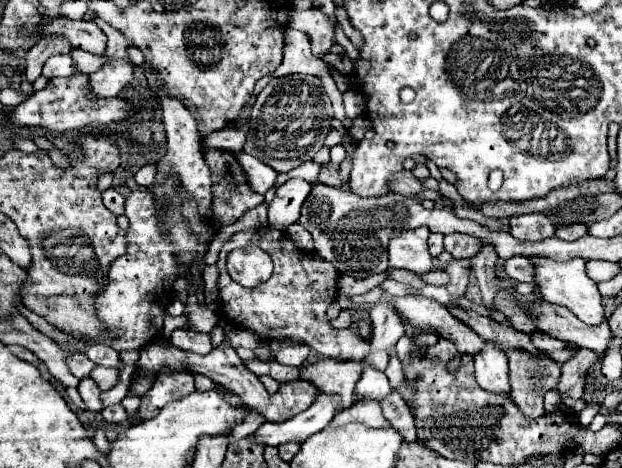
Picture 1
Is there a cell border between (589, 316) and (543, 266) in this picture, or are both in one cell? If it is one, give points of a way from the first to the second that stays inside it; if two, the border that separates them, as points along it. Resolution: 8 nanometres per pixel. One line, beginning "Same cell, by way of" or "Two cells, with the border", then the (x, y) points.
Same cell, by way of (568, 285)

